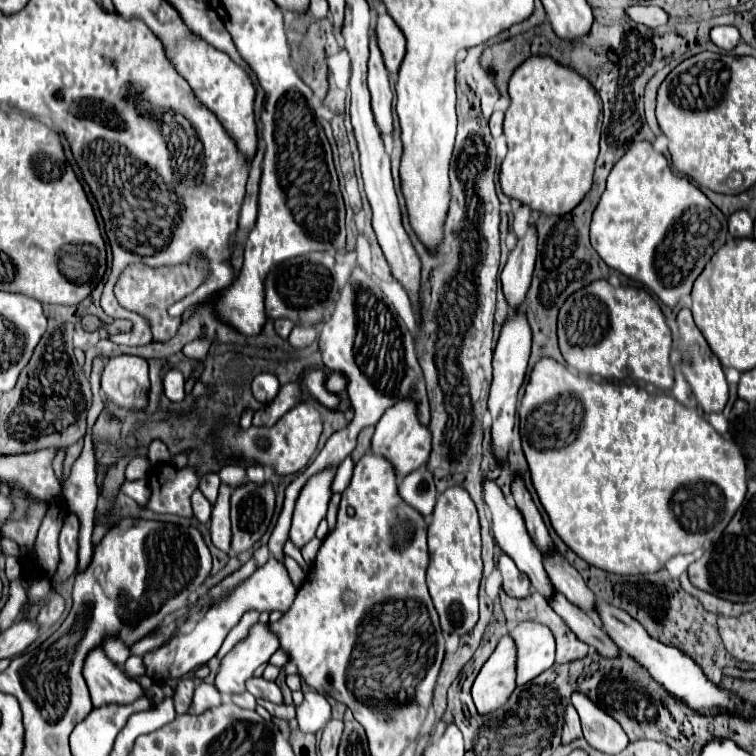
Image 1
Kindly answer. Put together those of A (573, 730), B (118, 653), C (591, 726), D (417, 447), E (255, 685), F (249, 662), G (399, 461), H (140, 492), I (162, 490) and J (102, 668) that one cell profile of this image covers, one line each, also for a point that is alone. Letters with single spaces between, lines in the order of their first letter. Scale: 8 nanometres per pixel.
A
B
C
D G
E
F
H
I
J

